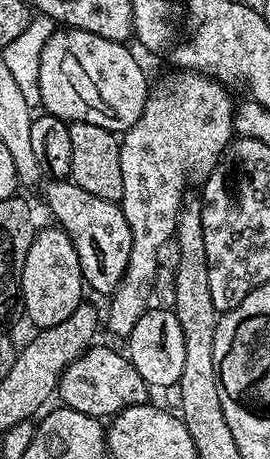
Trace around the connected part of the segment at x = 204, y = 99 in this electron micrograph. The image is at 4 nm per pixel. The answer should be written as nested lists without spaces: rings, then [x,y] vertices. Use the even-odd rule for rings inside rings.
[[[198,71],[174,72],[168,79],[150,88],[145,109],[137,121],[127,131],[122,132],[119,152],[121,153],[121,178],[125,184],[121,206],[125,213],[125,221],[129,221],[131,230],[131,256],[129,265],[125,269],[123,279],[114,295],[110,296],[111,303],[105,307],[105,327],[119,337],[126,337],[133,333],[133,325],[141,321],[141,317],[149,309],[147,298],[151,295],[151,282],[159,271],[159,250],[172,242],[179,208],[183,205],[187,182],[192,179],[196,185],[206,183],[207,178],[219,163],[227,146],[233,142],[235,135],[236,100],[231,100],[232,92],[223,84],[207,75],[200,75]]]

